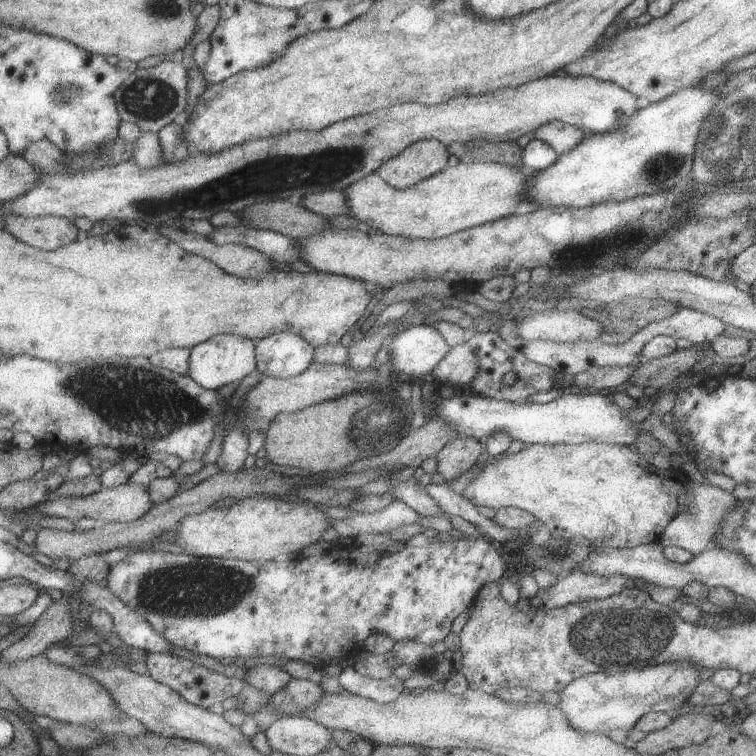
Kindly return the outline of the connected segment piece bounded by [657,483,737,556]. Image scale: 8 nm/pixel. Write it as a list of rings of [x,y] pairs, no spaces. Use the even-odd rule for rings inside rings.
[[[696,484],[687,490],[687,513],[679,514],[673,518],[661,532],[657,539],[662,547],[679,547],[687,550],[692,555],[699,554],[719,534],[719,524],[725,518],[727,512],[731,512],[737,506],[737,499],[731,493],[708,484]]]

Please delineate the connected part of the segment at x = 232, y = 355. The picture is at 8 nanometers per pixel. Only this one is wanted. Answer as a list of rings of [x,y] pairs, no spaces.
[[[238,334],[217,335],[191,349],[190,375],[208,389],[218,390],[258,370],[256,341]]]

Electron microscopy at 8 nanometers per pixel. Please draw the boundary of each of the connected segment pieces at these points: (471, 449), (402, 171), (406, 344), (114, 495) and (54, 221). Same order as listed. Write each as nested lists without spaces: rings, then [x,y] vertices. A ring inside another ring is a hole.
[[[457,436],[436,452],[436,472],[441,474],[443,480],[452,481],[469,470],[483,450],[477,440]]]
[[[420,140],[386,160],[378,173],[389,186],[401,190],[436,175],[447,167],[449,156],[447,147],[440,141]]]
[[[413,325],[387,340],[381,365],[411,378],[429,378],[431,368],[447,354],[449,346],[431,325]]]
[[[131,481],[117,487],[103,487],[99,492],[91,496],[79,498],[55,498],[55,500],[45,501],[37,506],[38,510],[43,512],[45,516],[58,516],[66,518],[71,522],[81,520],[81,518],[93,518],[98,524],[106,524],[110,522],[128,523],[139,520],[141,516],[145,516],[147,512],[155,506],[151,496],[149,486],[143,484],[133,484]]]
[[[5,213],[5,230],[21,242],[41,250],[52,251],[67,246],[82,237],[82,233],[67,217],[57,215],[39,218]]]

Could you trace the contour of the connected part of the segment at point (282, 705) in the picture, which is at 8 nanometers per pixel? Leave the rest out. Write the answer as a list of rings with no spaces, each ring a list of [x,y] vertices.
[[[293,678],[287,688],[272,695],[270,702],[273,704],[273,708],[277,708],[285,714],[297,715],[305,708],[317,704],[323,694],[325,691],[320,684],[311,680],[303,680],[303,678],[301,680]]]

